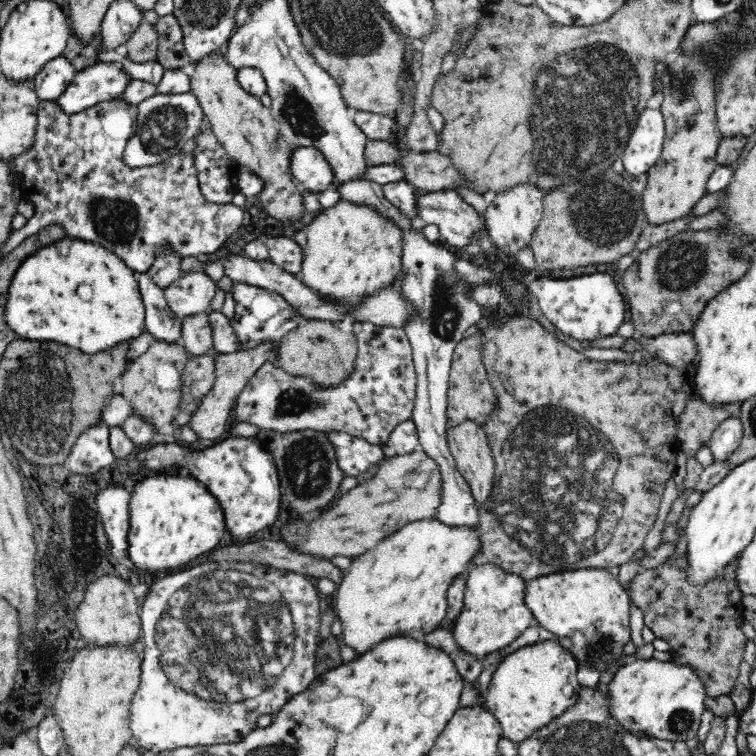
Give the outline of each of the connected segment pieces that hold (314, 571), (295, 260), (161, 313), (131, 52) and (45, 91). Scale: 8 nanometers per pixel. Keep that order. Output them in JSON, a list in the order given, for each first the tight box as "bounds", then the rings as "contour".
[{"bounds":[190,540,344,585],"contour":[[[260,540],[260,542],[252,542],[252,544],[242,544],[242,546],[224,546],[224,548],[216,548],[212,552],[200,554],[198,558],[194,557],[191,560],[190,566],[198,562],[252,562],[252,564],[268,564],[274,568],[283,568],[284,570],[291,570],[303,575],[313,576],[314,578],[330,578],[337,585],[343,579],[344,573],[342,569],[337,568],[332,560],[322,560],[321,558],[312,558],[305,554],[300,554],[294,549],[288,548],[282,542],[268,542],[268,540]]]},{"bounds":[265,236,303,275],"contour":[[[287,236],[268,238],[265,245],[268,247],[269,260],[274,264],[293,275],[301,271],[303,249],[293,238]]]},{"bounds":[135,272,181,342],"contour":[[[147,272],[135,276],[144,311],[144,328],[157,339],[180,342],[181,319],[170,310],[164,289]]]},{"bounds":[124,19,159,64],"contour":[[[146,19],[140,22],[140,26],[130,35],[124,44],[124,51],[132,62],[142,64],[144,62],[157,61],[159,36],[155,26]]]},{"bounds":[32,56,75,100],"contour":[[[63,56],[46,62],[42,70],[38,70],[32,78],[40,100],[56,100],[65,91],[66,85],[75,74],[74,66]]]}]

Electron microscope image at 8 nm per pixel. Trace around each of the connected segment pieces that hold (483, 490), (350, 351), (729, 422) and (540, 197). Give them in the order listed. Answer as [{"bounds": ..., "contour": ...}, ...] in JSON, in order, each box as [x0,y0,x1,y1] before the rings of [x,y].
[{"bounds":[446,420,494,506],"contour":[[[462,420],[456,426],[447,426],[446,439],[457,470],[470,484],[476,506],[489,497],[494,484],[494,457],[492,456],[483,423]]]},{"bounds":[277,320,357,385],"contour":[[[307,320],[289,330],[277,344],[278,365],[292,375],[304,375],[318,385],[338,384],[354,370],[357,338],[353,331],[346,332],[337,324],[323,320]]]},{"bounds":[709,415,743,462],"contour":[[[738,415],[725,419],[714,430],[709,442],[715,461],[722,462],[729,454],[736,451],[743,438],[743,423]]]},{"bounds":[483,183,545,254],"contour":[[[518,183],[495,195],[490,195],[488,207],[483,212],[490,239],[506,254],[516,254],[518,249],[529,245],[533,230],[541,221],[545,194],[534,183]]]}]

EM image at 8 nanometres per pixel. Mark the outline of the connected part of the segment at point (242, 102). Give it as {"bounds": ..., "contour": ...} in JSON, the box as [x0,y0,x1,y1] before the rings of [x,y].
{"bounds":[190,49,305,221],"contour":[[[224,49],[202,56],[202,60],[198,60],[191,69],[190,75],[191,91],[198,97],[208,126],[214,131],[228,156],[266,179],[266,188],[262,190],[262,194],[258,194],[264,211],[280,221],[295,221],[300,218],[305,210],[301,195],[304,189],[291,175],[289,156],[292,147],[282,138],[270,107],[266,107],[259,97],[242,88],[238,82],[238,70],[226,59]]]}

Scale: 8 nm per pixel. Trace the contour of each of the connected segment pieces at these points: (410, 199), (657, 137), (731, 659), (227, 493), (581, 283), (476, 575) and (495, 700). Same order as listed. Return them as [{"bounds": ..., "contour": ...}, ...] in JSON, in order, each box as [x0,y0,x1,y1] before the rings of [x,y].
[{"bounds":[382,179,424,229],"contour":[[[406,179],[382,185],[384,197],[392,203],[401,215],[410,221],[411,228],[422,229],[424,223],[418,216],[418,189]]]},{"bounds":[621,107,665,180],"contour":[[[644,107],[635,120],[621,159],[624,170],[633,180],[656,164],[665,139],[665,122],[660,109]]]},{"bounds":[629,552,747,698],"contour":[[[687,552],[680,555],[672,555],[663,564],[651,570],[642,570],[633,578],[629,596],[644,613],[645,625],[654,631],[655,637],[665,640],[669,648],[686,658],[686,664],[694,667],[705,681],[706,694],[716,698],[716,696],[728,695],[736,684],[739,676],[740,662],[744,654],[744,645],[747,642],[742,633],[741,623],[736,622],[742,616],[740,606],[743,599],[742,590],[739,589],[736,579],[738,563],[741,555],[735,556],[726,567],[721,568],[721,572],[716,572],[713,576],[708,575],[708,580],[702,583],[690,583],[690,561]]]},{"bounds":[139,438,282,538],"contour":[[[228,438],[228,440],[208,448],[204,452],[194,452],[190,450],[190,447],[177,443],[173,445],[156,444],[148,452],[139,455],[139,457],[143,460],[142,464],[156,472],[161,468],[178,465],[182,472],[190,474],[204,484],[208,491],[210,491],[210,494],[218,498],[218,502],[222,505],[222,510],[226,514],[226,526],[238,538],[248,538],[250,534],[268,528],[278,518],[278,510],[280,510],[280,504],[282,504],[280,501],[282,493],[280,494],[279,471],[273,456],[256,438]]]},{"bounds":[528,272,624,341],"contour":[[[604,272],[580,274],[576,278],[536,278],[528,282],[529,292],[536,296],[543,315],[568,337],[594,341],[606,338],[624,321],[624,305],[612,276]]]},{"bounds":[452,564,535,660],"contour":[[[496,564],[474,565],[465,580],[462,614],[453,622],[452,634],[459,646],[481,660],[490,652],[512,644],[526,628],[535,624],[525,601],[527,583],[518,573],[506,572]]]},{"bounds":[484,640,580,742],"contour":[[[542,640],[533,645],[525,645],[512,651],[500,662],[494,672],[488,692],[484,692],[484,705],[492,712],[502,728],[504,738],[518,742],[530,736],[554,718],[570,708],[578,700],[580,682],[578,682],[578,660],[558,640]]]}]

